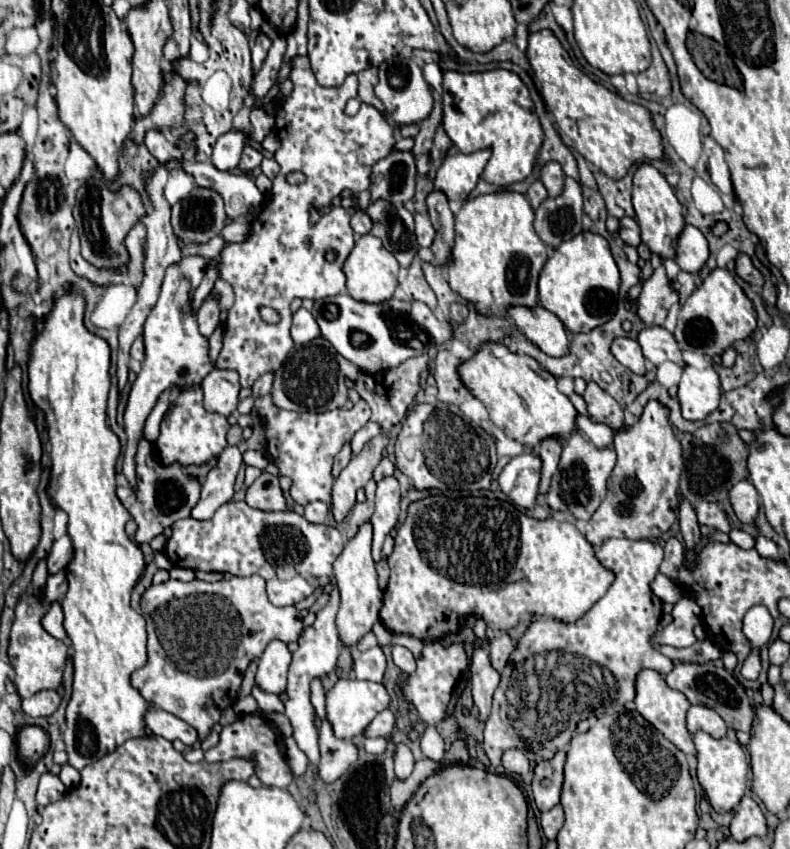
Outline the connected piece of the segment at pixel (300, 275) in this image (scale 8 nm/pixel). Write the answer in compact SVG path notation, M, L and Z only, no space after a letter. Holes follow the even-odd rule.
M292 57L290 61L290 81L294 83L292 93L282 101L278 113L276 113L276 125L274 133L280 141L280 149L274 153L276 163L280 165L278 177L272 181L274 187L266 197L266 205L262 213L252 221L252 231L250 237L242 243L226 243L222 253L210 261L210 267L218 269L218 277L228 281L234 289L236 301L228 311L226 319L226 333L224 333L224 347L216 359L218 369L234 369L240 373L240 385L242 387L252 387L252 383L264 373L264 371L276 371L290 349L294 347L294 341L290 337L290 321L288 321L288 311L290 303L294 297L306 297L306 299L324 299L330 295L338 295L346 291L344 285L344 273L342 273L342 263L346 261L348 253L352 247L348 243L354 243L354 231L350 227L350 217L354 213L354 207L344 209L344 207L334 207L330 213L322 215L320 221L312 227L308 225L310 219L310 209L322 211L324 205L332 205L336 197L344 189L350 189L354 193L366 191L370 187L370 175L372 167L384 159L392 149L394 149L394 129L386 121L380 111L376 111L372 105L360 105L360 111L354 117L348 117L344 113L344 107L348 99L356 97L358 91L358 81L356 75L348 75L346 81L338 87L320 87L314 79L314 71L310 69L308 57ZM290 171L302 171L306 175L306 181L302 185L290 185L286 183L286 173ZM306 239L310 243L346 243L346 249L334 249L334 247L306 247ZM334 249L336 259L328 261L326 251ZM260 307L272 307L280 313L278 323L266 323L260 317Z

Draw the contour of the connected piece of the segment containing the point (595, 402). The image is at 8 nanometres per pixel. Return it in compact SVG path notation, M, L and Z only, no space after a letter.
M590 381L584 391L584 401L586 401L588 417L594 423L604 423L604 425L612 427L614 431L618 431L618 427L622 427L622 419L624 419L622 407L602 387L598 387L596 383Z

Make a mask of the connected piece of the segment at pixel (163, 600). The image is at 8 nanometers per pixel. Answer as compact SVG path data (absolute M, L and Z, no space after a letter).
M260 575L232 577L228 581L206 583L194 581L166 581L146 589L140 601L142 615L146 619L148 633L148 661L144 667L132 673L132 687L148 701L148 705L168 711L186 721L198 731L198 741L204 741L212 727L220 721L224 709L236 703L242 677L254 657L260 657L272 639L286 643L298 641L304 625L296 607L274 607L266 597L266 583Z

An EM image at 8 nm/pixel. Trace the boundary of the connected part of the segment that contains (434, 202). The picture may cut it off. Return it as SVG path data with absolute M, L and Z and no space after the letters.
M434 189L426 197L426 207L430 221L436 229L436 237L432 243L432 251L434 251L432 263L444 267L448 263L448 251L452 249L452 239L454 239L454 215L446 195L440 189Z

